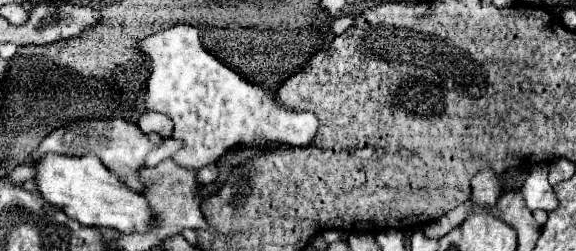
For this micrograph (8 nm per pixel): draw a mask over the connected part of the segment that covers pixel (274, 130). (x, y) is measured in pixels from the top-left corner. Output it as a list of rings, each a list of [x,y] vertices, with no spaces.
[[[188,24],[172,26],[164,32],[158,32],[150,38],[146,38],[140,44],[140,50],[150,58],[152,72],[148,78],[148,92],[146,92],[146,108],[166,114],[174,122],[174,138],[182,140],[184,146],[172,156],[180,166],[190,168],[204,168],[208,164],[214,164],[226,150],[234,146],[270,146],[270,144],[284,144],[284,146],[308,146],[312,144],[316,132],[318,132],[318,118],[314,112],[298,112],[290,110],[276,102],[276,98],[270,92],[264,92],[264,88],[256,84],[248,84],[242,76],[238,76],[234,70],[220,64],[212,54],[208,54],[202,44],[198,30]]]

